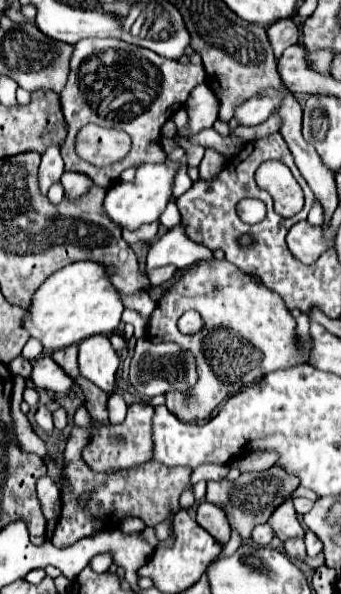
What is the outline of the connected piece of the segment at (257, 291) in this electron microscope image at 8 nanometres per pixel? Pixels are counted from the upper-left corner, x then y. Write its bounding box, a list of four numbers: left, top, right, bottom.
[148,260,310,422]

